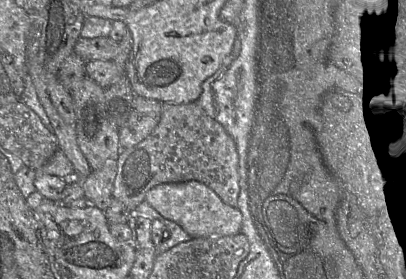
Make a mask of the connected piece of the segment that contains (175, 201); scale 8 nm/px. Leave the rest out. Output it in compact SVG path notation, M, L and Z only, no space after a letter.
M202 182L159 184L146 193L145 201L162 217L180 225L191 238L229 236L239 234L241 230L241 211L237 207L224 203L211 188Z

